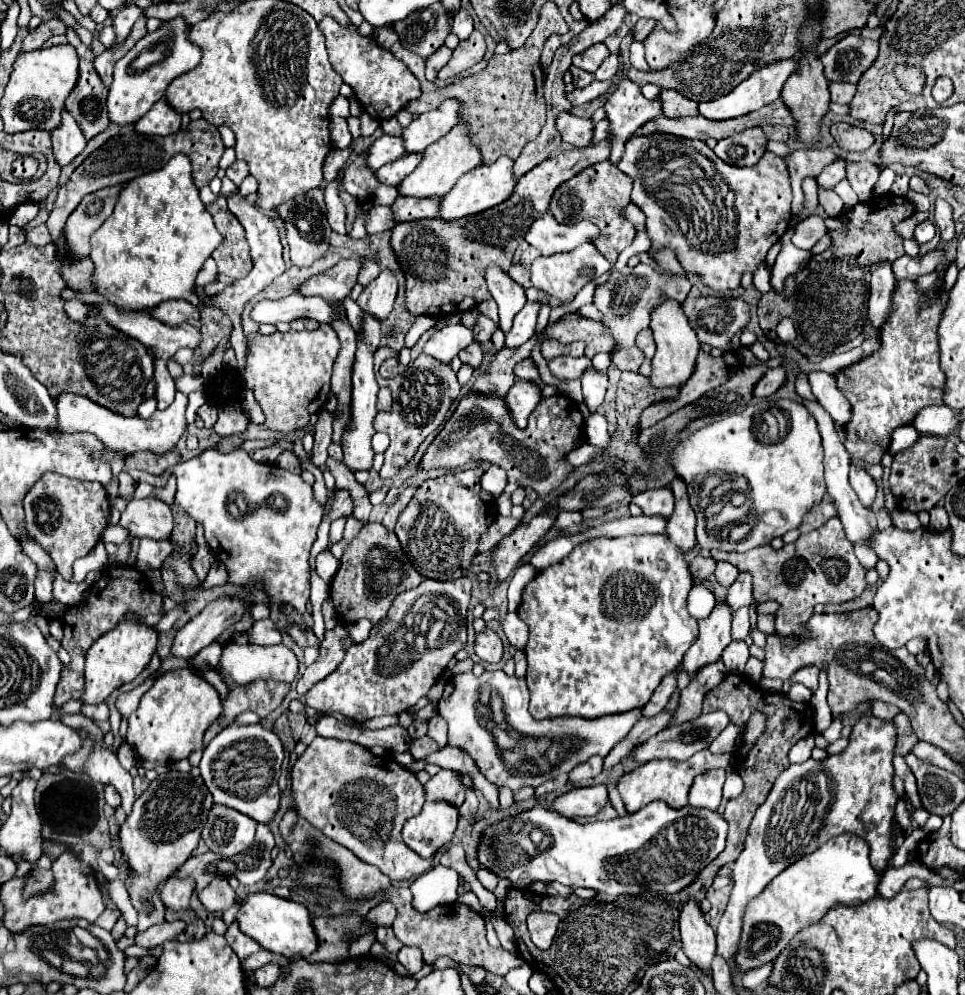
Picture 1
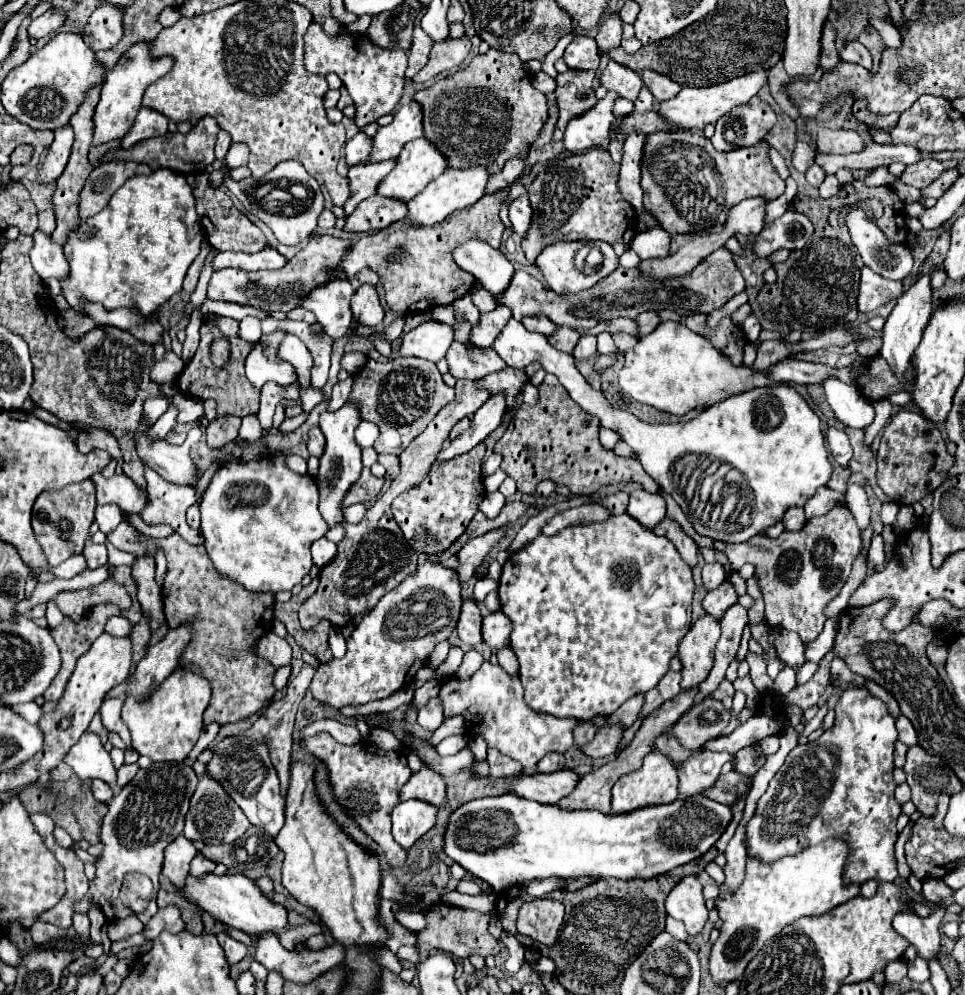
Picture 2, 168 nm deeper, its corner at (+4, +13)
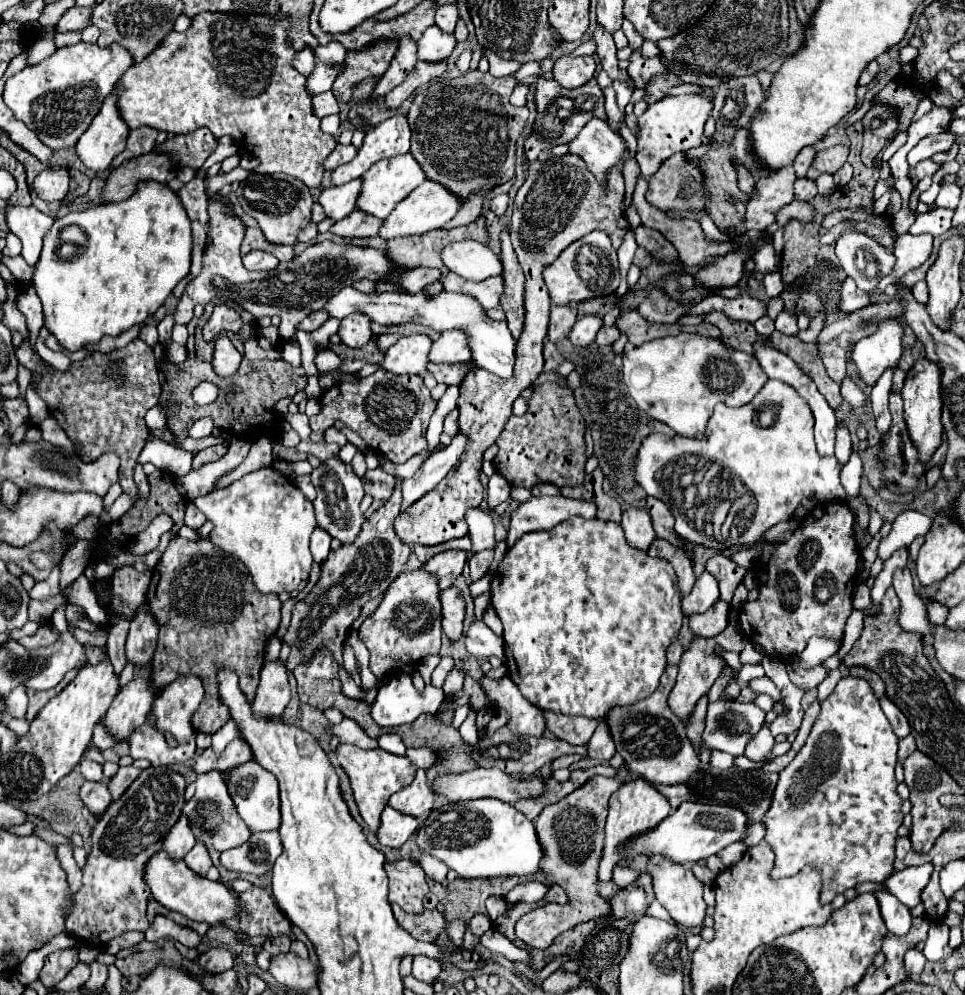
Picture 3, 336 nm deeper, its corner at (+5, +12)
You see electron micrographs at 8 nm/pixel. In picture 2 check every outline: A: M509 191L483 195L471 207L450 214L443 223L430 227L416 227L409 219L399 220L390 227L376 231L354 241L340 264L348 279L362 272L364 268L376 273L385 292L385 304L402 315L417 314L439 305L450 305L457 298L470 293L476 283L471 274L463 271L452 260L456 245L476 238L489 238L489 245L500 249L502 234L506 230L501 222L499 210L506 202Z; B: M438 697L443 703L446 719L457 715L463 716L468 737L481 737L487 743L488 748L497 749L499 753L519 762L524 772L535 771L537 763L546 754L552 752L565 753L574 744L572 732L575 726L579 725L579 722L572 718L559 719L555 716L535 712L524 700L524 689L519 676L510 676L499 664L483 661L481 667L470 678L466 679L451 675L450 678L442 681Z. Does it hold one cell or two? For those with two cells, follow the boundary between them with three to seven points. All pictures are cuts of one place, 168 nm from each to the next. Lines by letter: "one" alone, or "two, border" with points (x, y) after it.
A: one
B: one

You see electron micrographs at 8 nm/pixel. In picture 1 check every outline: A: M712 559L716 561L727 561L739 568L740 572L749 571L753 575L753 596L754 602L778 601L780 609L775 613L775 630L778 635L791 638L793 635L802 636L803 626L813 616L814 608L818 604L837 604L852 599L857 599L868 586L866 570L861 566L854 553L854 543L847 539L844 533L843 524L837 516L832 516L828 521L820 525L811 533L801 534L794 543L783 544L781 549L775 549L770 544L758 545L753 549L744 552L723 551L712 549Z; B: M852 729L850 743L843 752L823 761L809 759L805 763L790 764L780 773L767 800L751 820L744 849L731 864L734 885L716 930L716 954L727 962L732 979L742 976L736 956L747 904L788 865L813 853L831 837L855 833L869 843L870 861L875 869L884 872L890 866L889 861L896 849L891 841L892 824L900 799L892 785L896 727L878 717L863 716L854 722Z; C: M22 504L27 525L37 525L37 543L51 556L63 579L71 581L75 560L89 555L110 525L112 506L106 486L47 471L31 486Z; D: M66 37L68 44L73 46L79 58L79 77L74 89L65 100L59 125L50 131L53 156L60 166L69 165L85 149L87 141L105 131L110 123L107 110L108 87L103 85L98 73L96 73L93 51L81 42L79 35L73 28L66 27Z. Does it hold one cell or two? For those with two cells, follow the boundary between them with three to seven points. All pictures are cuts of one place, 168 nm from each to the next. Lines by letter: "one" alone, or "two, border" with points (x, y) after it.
A: one
B: one
C: one
D: two, border (64, 107), (78, 122), (84, 136), (88, 139)

